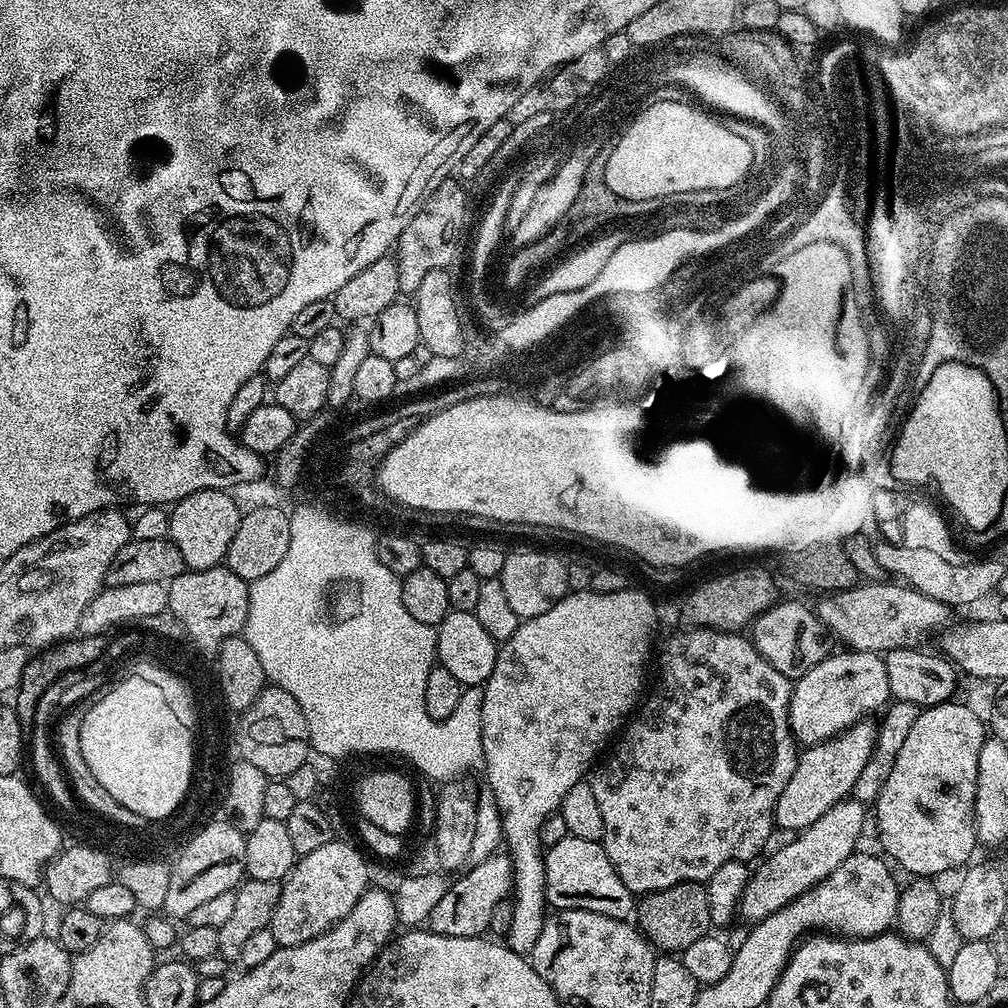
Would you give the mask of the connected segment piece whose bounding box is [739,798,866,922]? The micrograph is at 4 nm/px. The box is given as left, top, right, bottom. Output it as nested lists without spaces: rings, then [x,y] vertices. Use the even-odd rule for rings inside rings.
[[[845,798],[837,802],[814,826],[805,828],[792,842],[778,849],[757,871],[751,873],[739,915],[745,921],[757,922],[776,913],[794,898],[825,880],[859,847],[858,840],[864,832],[865,805],[855,798]]]

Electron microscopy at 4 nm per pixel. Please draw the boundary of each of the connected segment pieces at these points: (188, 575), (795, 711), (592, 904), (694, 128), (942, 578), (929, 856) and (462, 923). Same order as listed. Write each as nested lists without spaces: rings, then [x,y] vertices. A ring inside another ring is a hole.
[[[217,566],[197,572],[186,570],[178,578],[169,580],[166,587],[172,596],[172,607],[176,609],[174,617],[188,626],[188,631],[196,637],[203,649],[216,654],[221,637],[243,633],[248,617],[250,584],[238,578],[238,574],[231,572],[228,567]]]
[[[851,650],[833,651],[822,662],[818,662],[818,666],[814,666],[814,670],[810,670],[807,674],[795,681],[792,686],[792,702],[788,707],[788,717],[790,718],[790,726],[792,727],[792,735],[796,737],[797,741],[804,746],[813,746],[821,744],[823,740],[832,740],[835,736],[841,736],[847,728],[854,726],[859,720],[869,719],[873,714],[871,712],[879,713],[881,709],[889,703],[892,691],[890,690],[890,681],[886,678],[886,662],[883,655],[878,652],[853,652]]]
[[[567,836],[558,846],[544,853],[546,894],[553,909],[570,912],[593,912],[615,920],[633,919],[637,897],[622,882],[616,867],[610,862],[603,843],[599,840]]]
[[[661,104],[660,109],[645,113],[637,124],[628,131],[626,142],[608,160],[604,160],[604,184],[615,196],[627,200],[663,201],[665,196],[680,192],[684,188],[720,188],[720,184],[732,184],[736,176],[746,174],[752,160],[751,146],[746,138],[740,138],[724,125],[716,128],[720,122],[715,115],[709,114],[703,107],[695,111],[686,110],[678,104]]]
[[[910,543],[876,544],[875,555],[881,569],[899,578],[903,583],[917,588],[922,594],[949,606],[956,604],[976,604],[983,596],[995,593],[1002,582],[1006,564],[1000,560],[974,560],[966,555],[963,563],[951,563],[939,552],[924,547],[913,547]]]
[[[956,703],[921,711],[910,734],[906,734],[906,742],[902,742],[902,750],[898,750],[894,770],[874,805],[887,855],[916,878],[937,878],[951,868],[963,869],[973,859],[972,851],[978,848],[972,764],[978,764],[986,724],[974,709]]]
[[[507,854],[487,856],[485,860],[475,861],[456,879],[445,887],[442,898],[434,902],[426,921],[427,931],[450,938],[484,936],[492,927],[494,906],[512,896],[512,858]]]

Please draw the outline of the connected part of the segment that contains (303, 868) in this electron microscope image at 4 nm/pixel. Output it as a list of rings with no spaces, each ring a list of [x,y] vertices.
[[[333,838],[326,842],[326,846],[297,859],[292,872],[280,885],[278,906],[274,906],[270,927],[277,946],[289,948],[310,942],[330,930],[339,920],[344,920],[350,910],[354,910],[358,898],[368,891],[370,881],[368,864],[364,861],[365,853],[353,844]]]

